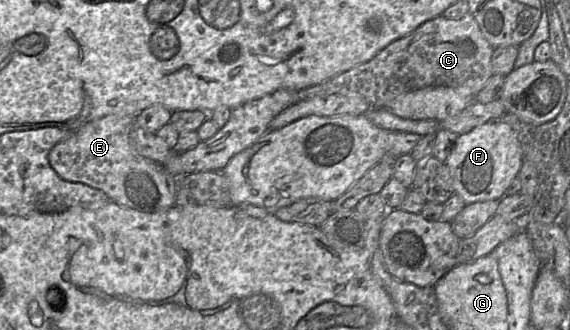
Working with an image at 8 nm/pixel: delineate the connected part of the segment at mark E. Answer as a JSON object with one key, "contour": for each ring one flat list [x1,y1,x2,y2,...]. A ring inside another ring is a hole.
{"contour":[[109,115,102,117,97,120,93,120,90,122,87,122,83,124,81,127,76,129,71,136,66,138,65,140,57,143,49,152,49,163,51,167,55,170,55,172,64,180,70,181,70,182,78,182,78,183,83,183,85,185,88,185,90,187,99,189,103,191,107,197,114,203,121,205,123,207,129,207,132,209,136,209,142,212,163,212,171,207,175,206,175,197,176,197,176,192,179,187,179,180,170,175,165,168,163,167,162,164,151,161,142,155,140,155,134,146,131,143,131,130,135,126,135,118,136,117,124,117,124,116,117,116,117,115]]}

